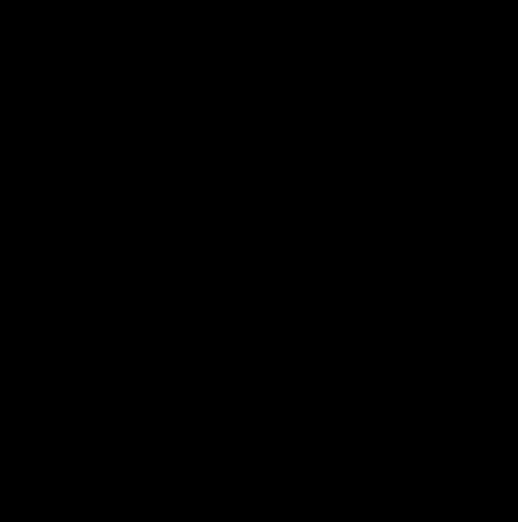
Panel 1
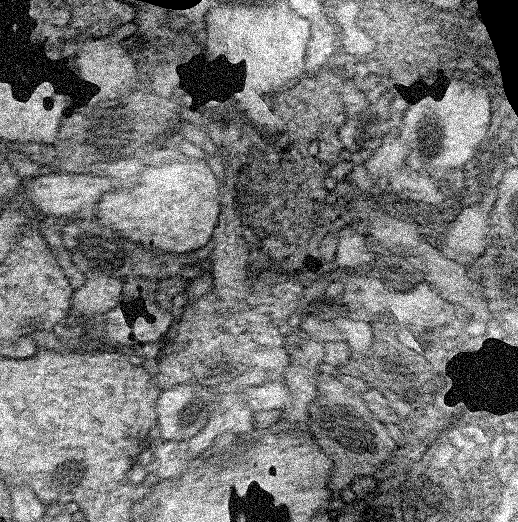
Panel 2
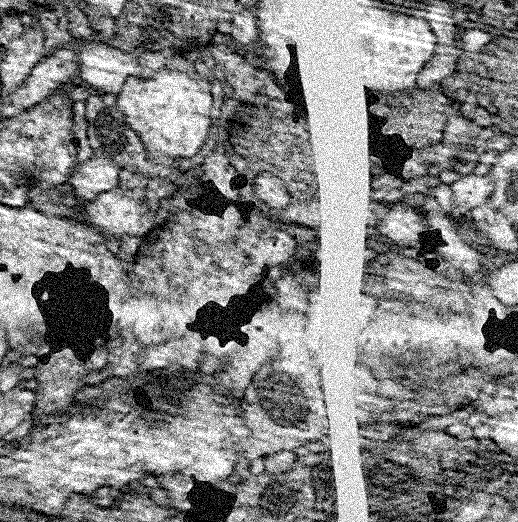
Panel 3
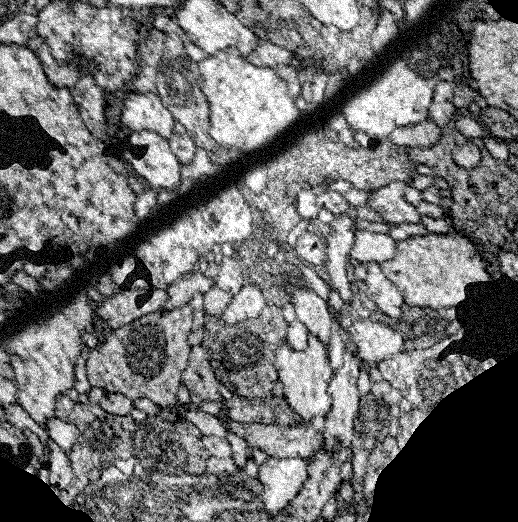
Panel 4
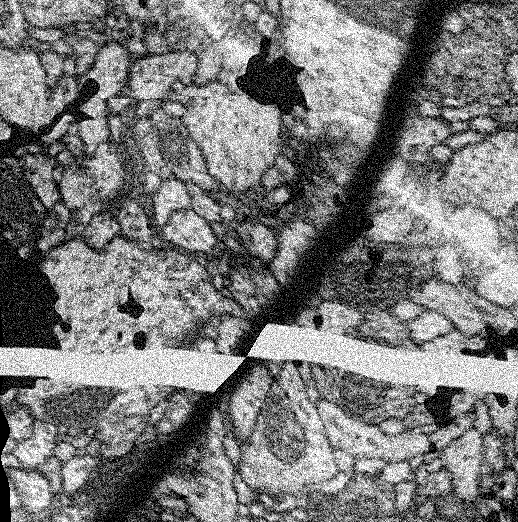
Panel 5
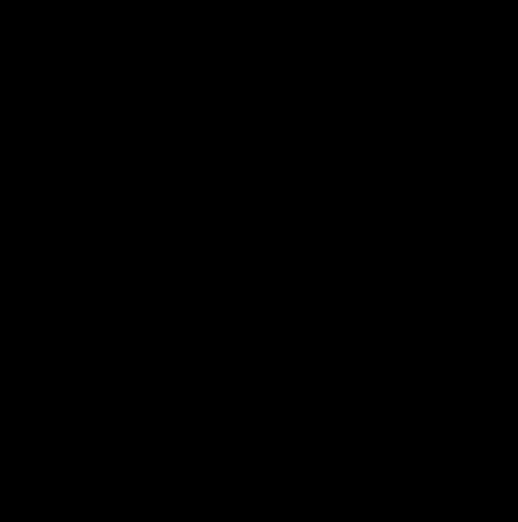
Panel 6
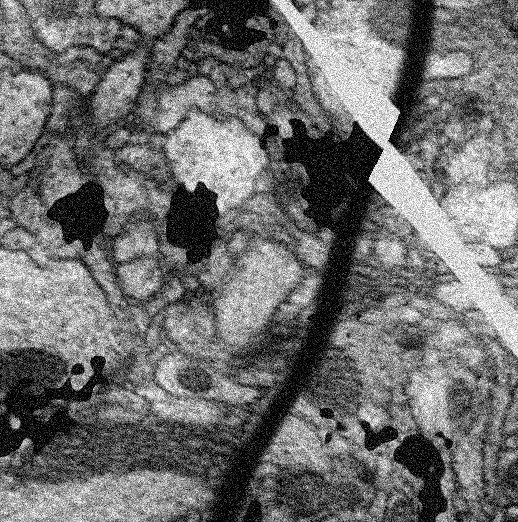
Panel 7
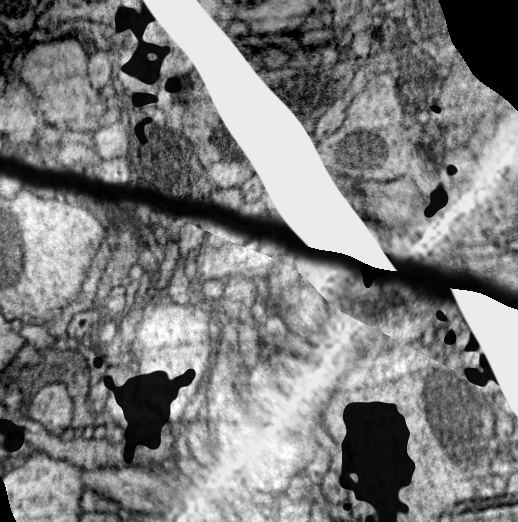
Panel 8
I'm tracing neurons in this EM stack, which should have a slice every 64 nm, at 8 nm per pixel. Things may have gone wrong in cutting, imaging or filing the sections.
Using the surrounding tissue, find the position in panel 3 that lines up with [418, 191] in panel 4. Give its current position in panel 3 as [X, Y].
[471, 121]

